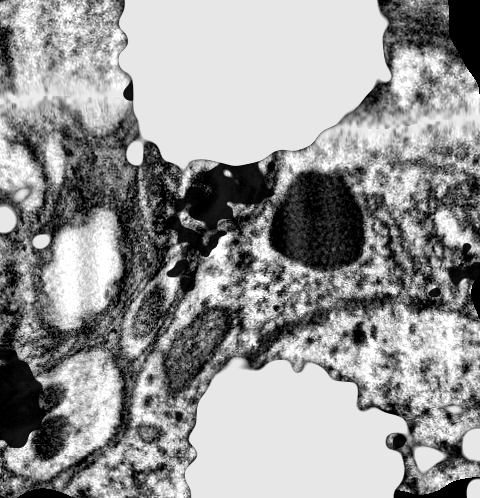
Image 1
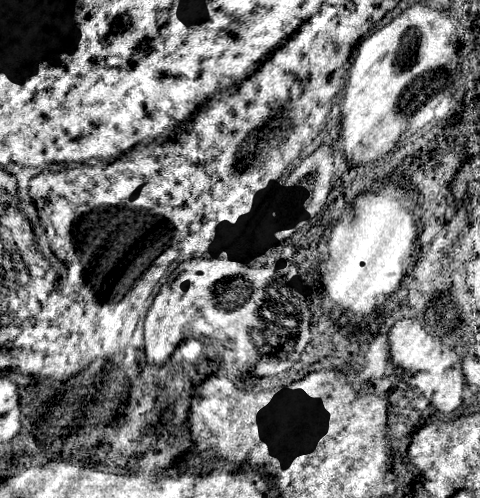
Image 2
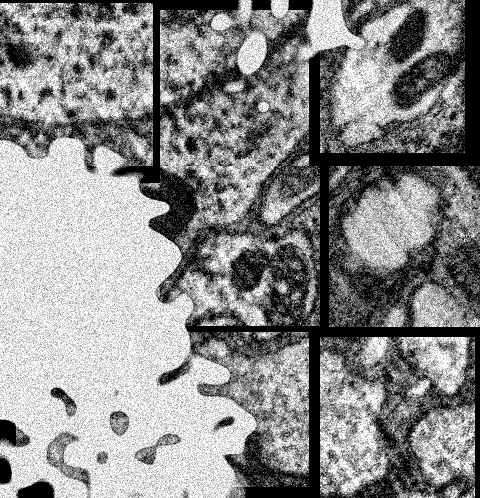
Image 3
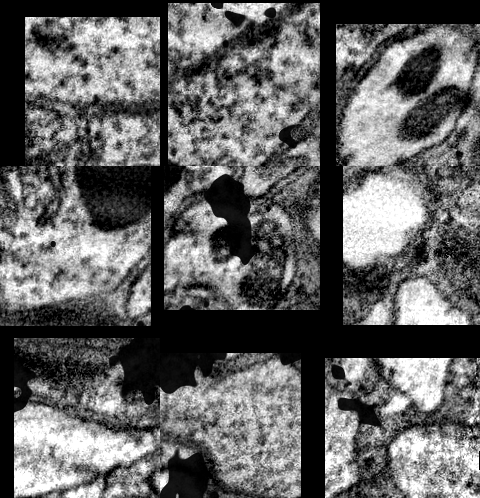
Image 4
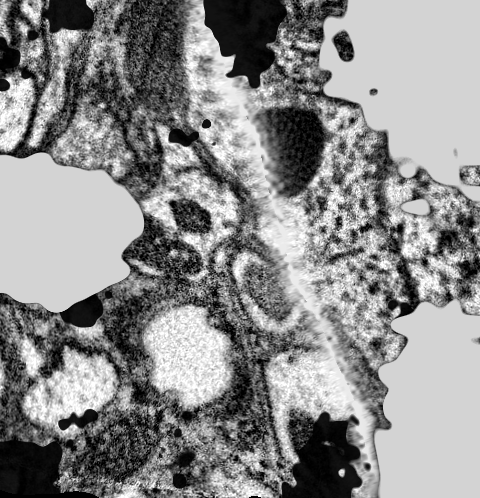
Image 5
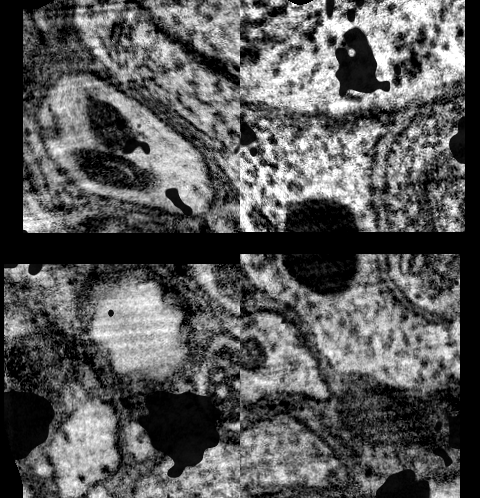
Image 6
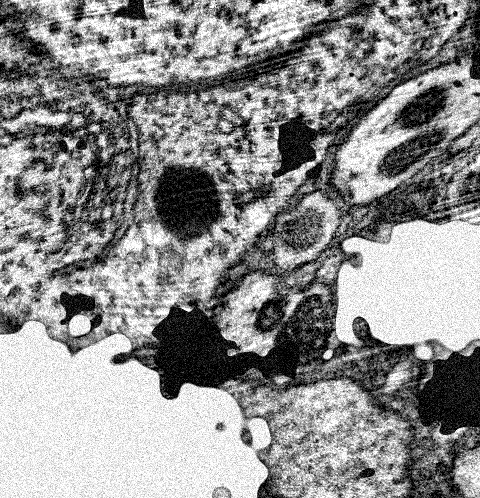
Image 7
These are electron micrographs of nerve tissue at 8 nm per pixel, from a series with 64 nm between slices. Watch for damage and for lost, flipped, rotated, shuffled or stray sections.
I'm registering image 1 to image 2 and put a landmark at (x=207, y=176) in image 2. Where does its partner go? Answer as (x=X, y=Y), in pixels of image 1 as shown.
(x=249, y=302)

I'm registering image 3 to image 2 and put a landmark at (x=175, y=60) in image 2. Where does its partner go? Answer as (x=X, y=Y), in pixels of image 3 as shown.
(x=206, y=35)

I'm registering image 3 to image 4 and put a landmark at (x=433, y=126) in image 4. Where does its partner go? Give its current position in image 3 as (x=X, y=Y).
(x=414, y=99)

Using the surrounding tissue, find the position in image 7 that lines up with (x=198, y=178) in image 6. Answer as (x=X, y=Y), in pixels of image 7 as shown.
(x=357, y=162)

